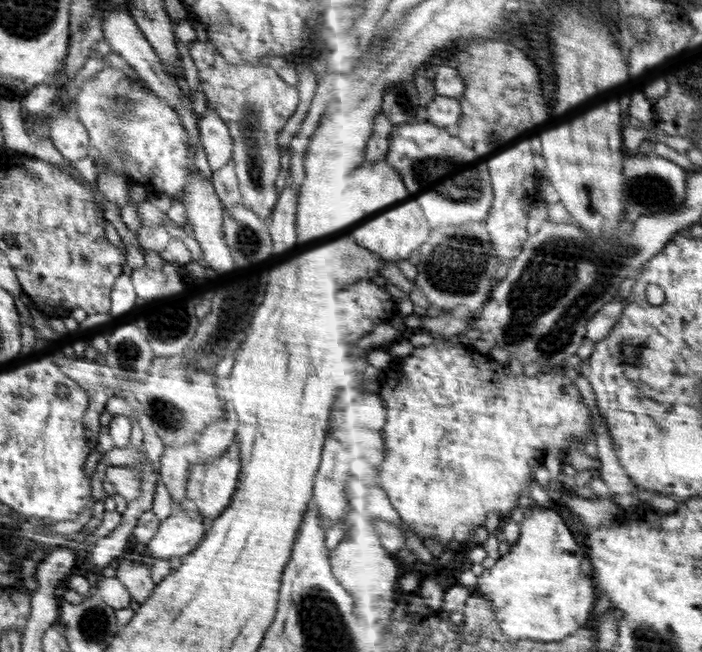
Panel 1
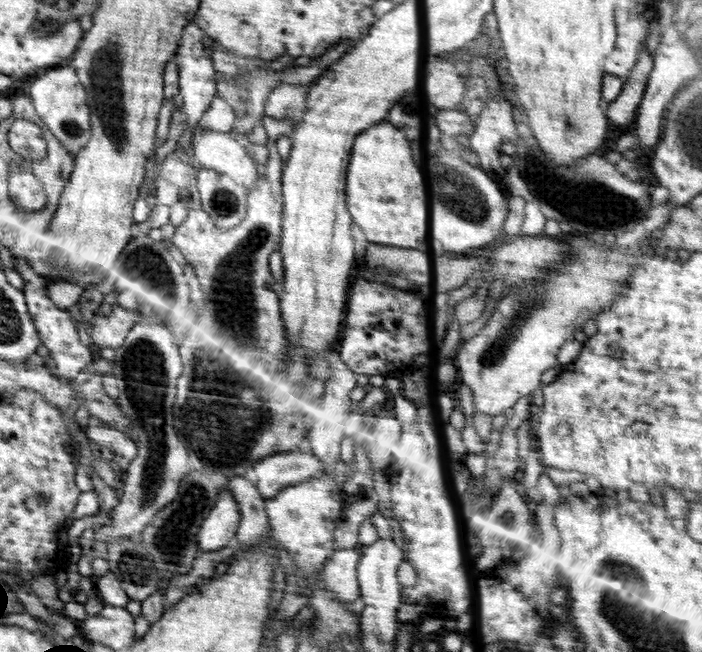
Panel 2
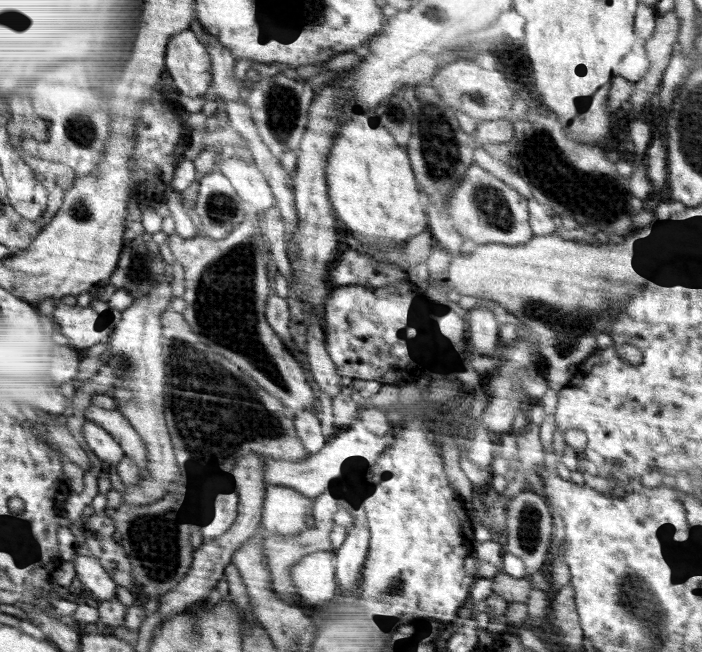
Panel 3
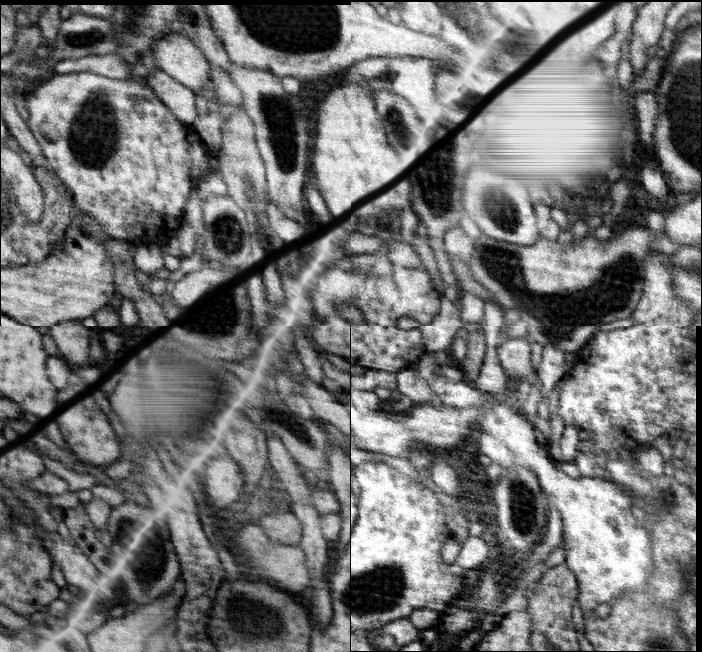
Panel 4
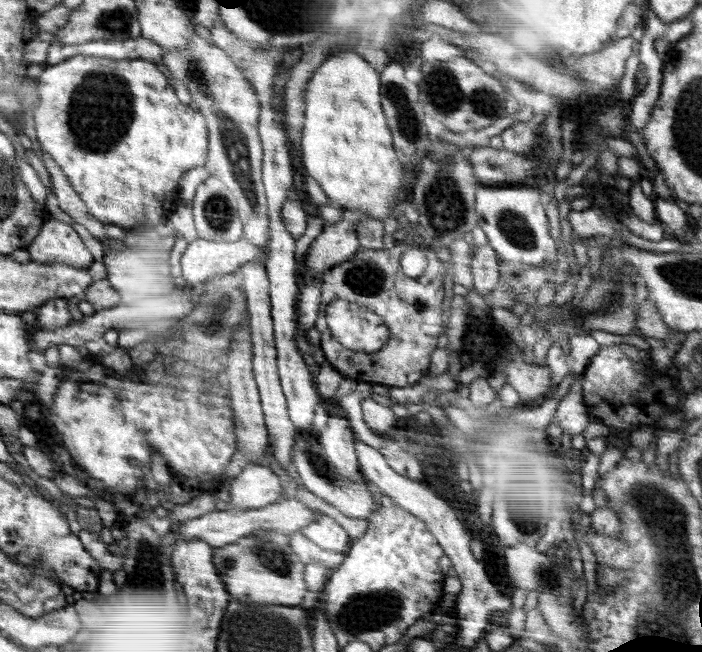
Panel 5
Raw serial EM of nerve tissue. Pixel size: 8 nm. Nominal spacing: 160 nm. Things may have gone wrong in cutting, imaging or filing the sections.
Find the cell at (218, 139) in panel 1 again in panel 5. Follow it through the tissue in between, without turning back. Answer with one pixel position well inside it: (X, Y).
(161, 21)

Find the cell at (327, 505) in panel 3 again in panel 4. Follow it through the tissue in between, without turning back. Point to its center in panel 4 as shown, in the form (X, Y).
(284, 529)

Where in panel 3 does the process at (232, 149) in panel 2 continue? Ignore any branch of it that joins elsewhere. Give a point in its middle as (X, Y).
(249, 181)

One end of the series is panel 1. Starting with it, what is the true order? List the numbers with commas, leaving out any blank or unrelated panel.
1, 2, 3, 4, 5

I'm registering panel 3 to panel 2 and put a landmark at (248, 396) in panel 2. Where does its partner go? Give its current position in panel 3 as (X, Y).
(232, 395)

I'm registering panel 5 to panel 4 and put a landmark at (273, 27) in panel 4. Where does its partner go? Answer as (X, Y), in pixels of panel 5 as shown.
(270, 11)

